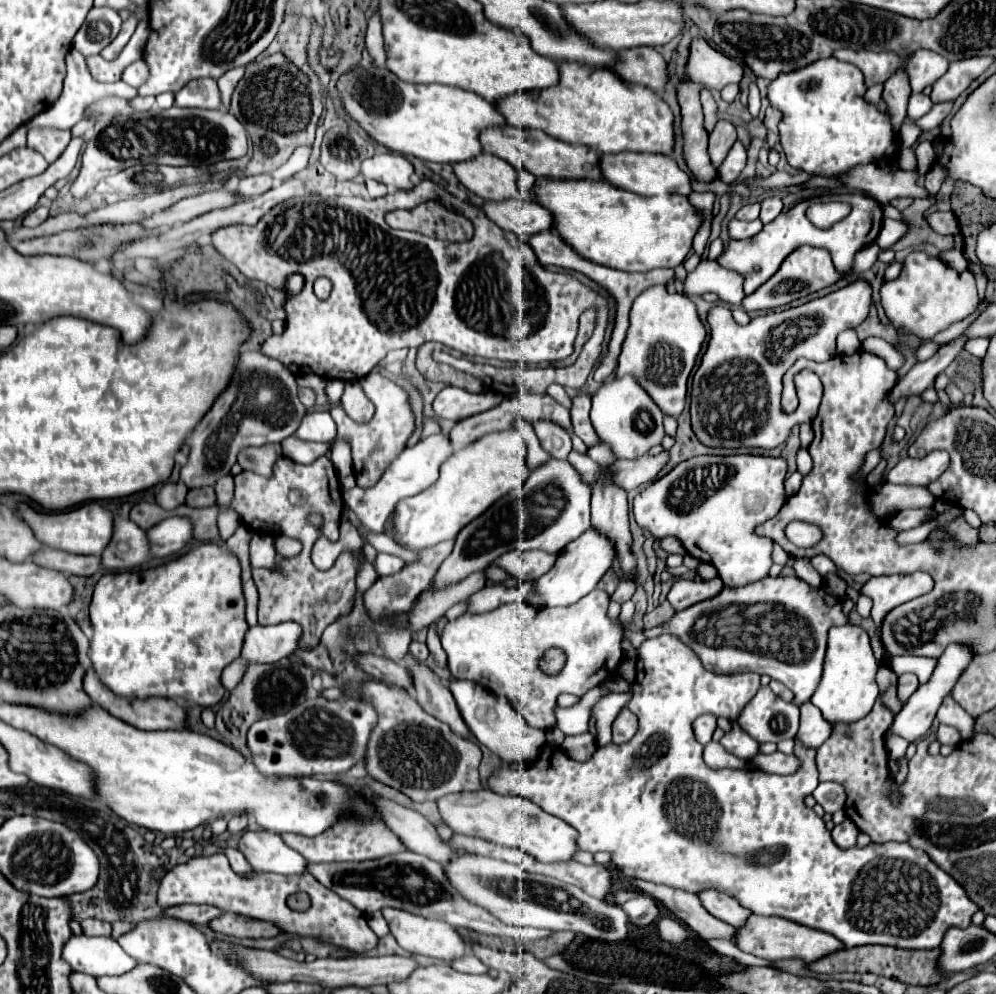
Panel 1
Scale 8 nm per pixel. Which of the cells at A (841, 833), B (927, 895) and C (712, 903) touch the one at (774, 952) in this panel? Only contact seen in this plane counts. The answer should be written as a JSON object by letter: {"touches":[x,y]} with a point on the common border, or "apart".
{"A":"apart","B":{"touches":[802,924]},"C":{"touches":[745,922]}}

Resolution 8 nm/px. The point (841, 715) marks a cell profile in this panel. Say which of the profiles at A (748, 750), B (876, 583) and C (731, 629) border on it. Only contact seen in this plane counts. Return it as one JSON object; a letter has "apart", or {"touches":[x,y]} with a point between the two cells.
{"A":"apart","B":{"touches":[873,652]},"C":{"touches":[824,657]}}

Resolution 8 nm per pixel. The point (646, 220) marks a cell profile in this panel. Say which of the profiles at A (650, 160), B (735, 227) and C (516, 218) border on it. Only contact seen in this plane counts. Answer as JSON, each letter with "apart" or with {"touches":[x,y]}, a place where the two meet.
{"A":{"touches":[643,195]},"B":"apart","C":{"touches":[550,211]}}

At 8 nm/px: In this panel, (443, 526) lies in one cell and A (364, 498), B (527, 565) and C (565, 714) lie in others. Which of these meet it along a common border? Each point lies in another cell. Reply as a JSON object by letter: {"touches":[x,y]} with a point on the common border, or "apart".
{"A":{"touches":[423,489]},"B":"apart","C":"apart"}

